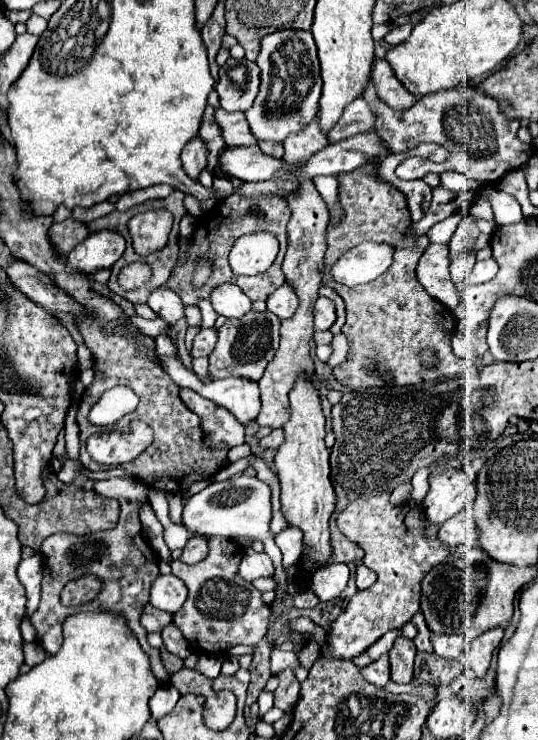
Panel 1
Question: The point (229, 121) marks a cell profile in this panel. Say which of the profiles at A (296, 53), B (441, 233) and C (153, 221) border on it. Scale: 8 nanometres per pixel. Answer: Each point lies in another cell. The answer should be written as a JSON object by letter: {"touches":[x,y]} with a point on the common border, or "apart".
{"A":{"touches":[249,127]},"B":"apart","C":"apart"}

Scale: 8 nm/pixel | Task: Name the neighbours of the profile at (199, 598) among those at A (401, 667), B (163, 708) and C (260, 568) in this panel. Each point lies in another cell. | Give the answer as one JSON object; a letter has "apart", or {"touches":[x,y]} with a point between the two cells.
{"A":"apart","B":"apart","C":{"touches":[239,567]}}

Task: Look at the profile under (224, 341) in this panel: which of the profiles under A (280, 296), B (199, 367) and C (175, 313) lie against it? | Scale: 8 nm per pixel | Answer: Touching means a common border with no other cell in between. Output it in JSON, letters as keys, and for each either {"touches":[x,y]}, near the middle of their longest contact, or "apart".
{"A":{"touches":[274,314]},"B":{"touches":[209,369]},"C":"apart"}

